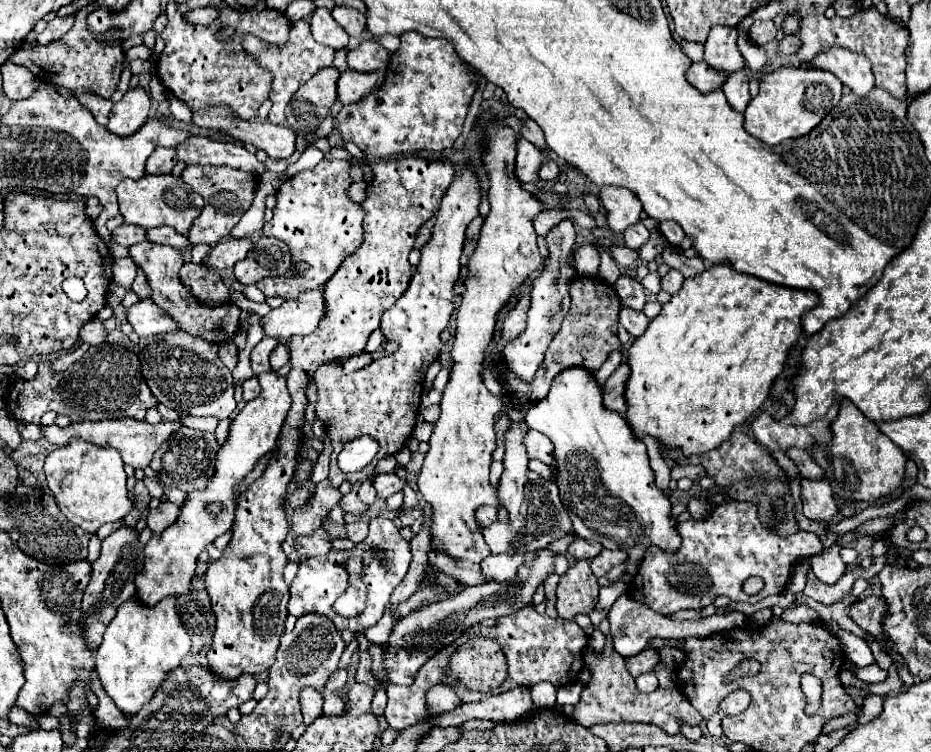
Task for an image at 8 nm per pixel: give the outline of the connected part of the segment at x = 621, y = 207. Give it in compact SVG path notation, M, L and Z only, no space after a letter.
M602 187L600 189L600 201L606 209L608 227L614 233L624 233L626 227L640 221L642 203L630 189L624 187Z

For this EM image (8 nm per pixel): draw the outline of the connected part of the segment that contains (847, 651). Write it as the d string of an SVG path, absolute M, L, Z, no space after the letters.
M840 629L838 631L838 639L840 639L840 645L842 645L842 651L848 659L852 659L858 667L868 667L872 663L876 663L868 643L862 639L862 637L856 637L852 635L850 631L846 629Z

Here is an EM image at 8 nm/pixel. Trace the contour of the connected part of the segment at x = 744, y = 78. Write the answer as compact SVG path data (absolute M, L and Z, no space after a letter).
M740 69L740 71L734 71L732 75L728 75L726 81L724 81L722 91L724 91L728 103L730 103L736 111L744 113L744 109L746 109L746 105L748 105L748 101L750 101L748 75L746 75L746 71Z

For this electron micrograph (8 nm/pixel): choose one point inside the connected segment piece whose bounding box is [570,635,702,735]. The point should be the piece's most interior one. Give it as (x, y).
(612, 695)

